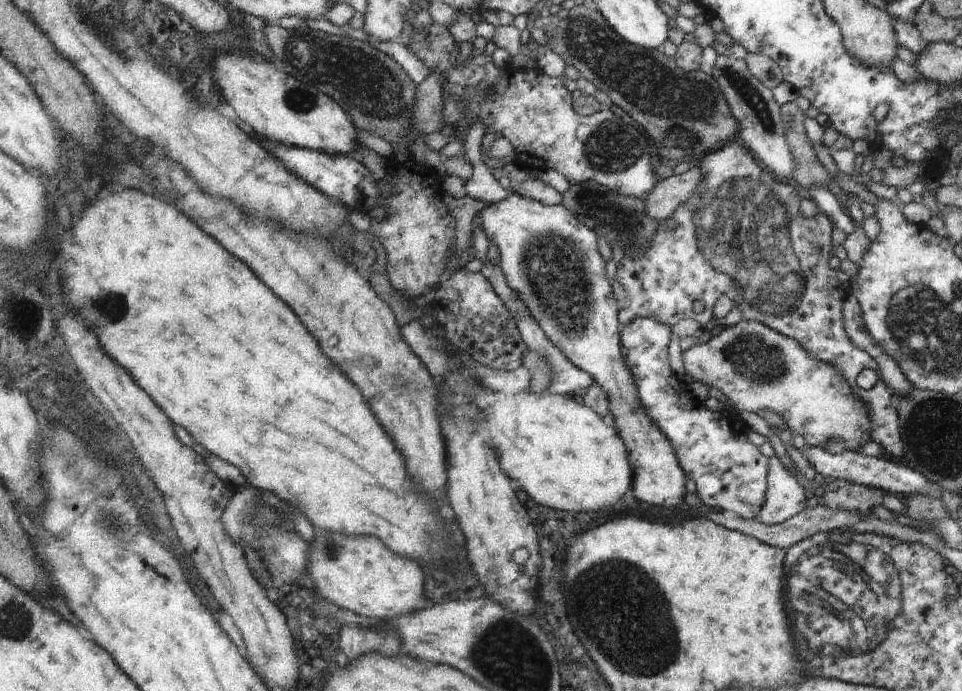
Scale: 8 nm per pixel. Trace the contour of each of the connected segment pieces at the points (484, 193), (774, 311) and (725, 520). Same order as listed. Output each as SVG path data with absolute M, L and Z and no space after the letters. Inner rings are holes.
M477 116L469 130L467 130L467 136L465 136L465 146L463 146L463 156L469 164L473 164L475 172L473 176L469 178L469 182L463 182L465 186L465 196L469 198L477 198L477 200L483 200L483 202L493 202L493 204L499 204L511 196L517 196L519 192L509 186L509 188L503 188L499 180L495 180L493 172L491 172L491 162L483 162L481 160L481 140L487 132L487 126L485 122Z
M727 144L721 150L715 150L703 156L697 162L703 170L701 186L697 194L691 196L683 206L679 206L671 218L675 218L675 228L665 230L663 222L659 222L657 236L651 240L645 256L635 258L631 248L625 248L625 258L617 264L613 276L613 294L619 306L619 320L627 326L633 318L651 318L657 316L659 324L673 326L679 320L695 320L699 326L713 324L711 306L719 294L727 294L733 304L743 312L743 320L761 322L779 334L793 338L799 342L809 356L831 364L851 386L855 398L861 398L871 410L871 440L877 442L885 456L891 460L899 460L903 456L903 442L899 434L899 418L893 406L893 396L889 388L881 380L877 362L853 346L849 336L845 334L841 320L841 306L845 298L851 294L851 282L841 270L831 270L827 260L833 256L835 240L833 240L833 224L825 214L817 212L817 204L811 200L801 200L795 192L799 186L793 178L773 176L763 170L755 158L737 144ZM693 302L701 302L703 310L693 312ZM869 368L877 374L877 382L869 390L861 390L855 384L857 374Z
M815 506L815 508L805 508L803 512L795 514L793 518L789 518L789 520L785 520L781 524L769 526L769 524L759 522L759 520L743 520L737 514L729 514L729 512L707 512L707 520L715 522L717 526L723 526L723 528L733 530L733 532L741 532L745 536L753 536L759 542L763 542L767 546L773 546L773 548L779 548L779 550L791 548L793 544L797 544L797 542L801 542L805 538L811 538L815 534L825 534L825 532L831 532L831 530L839 530L839 528L853 526L853 524L857 524L863 518L875 518L875 516L873 514L863 516L859 512L843 512L843 510L829 510L825 506Z

